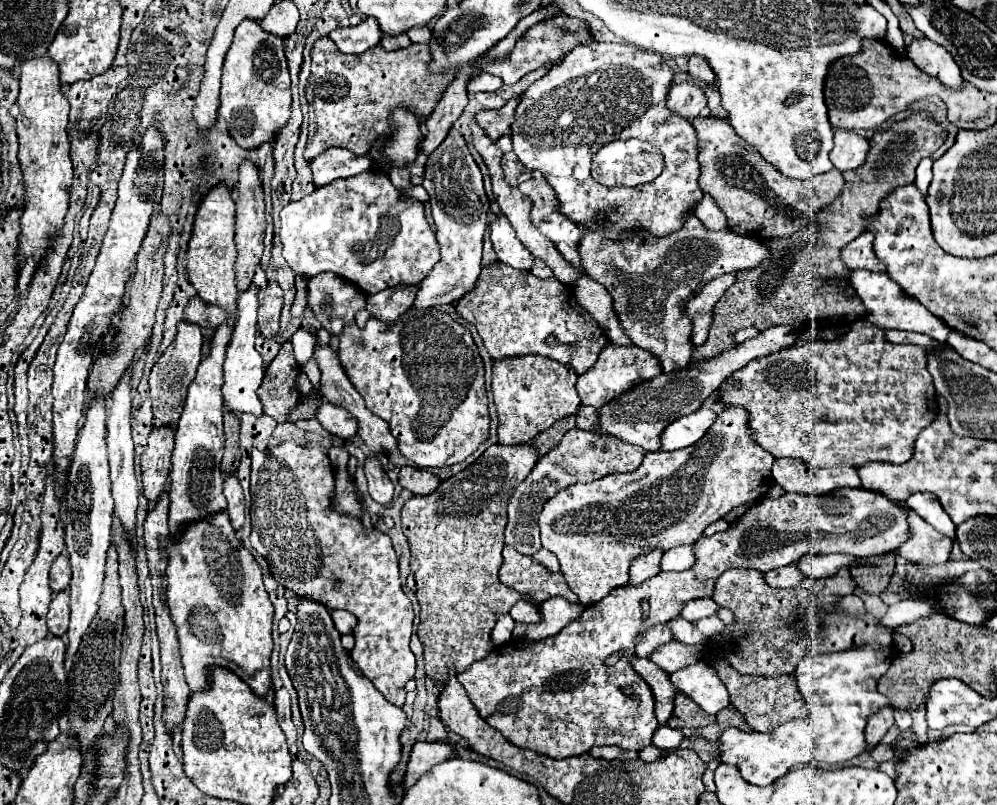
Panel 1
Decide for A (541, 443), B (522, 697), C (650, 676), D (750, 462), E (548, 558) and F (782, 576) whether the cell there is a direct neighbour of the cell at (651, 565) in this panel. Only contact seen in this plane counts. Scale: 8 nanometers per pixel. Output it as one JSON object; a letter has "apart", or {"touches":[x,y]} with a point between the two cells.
{"A":"apart","B":{"touches":[645,580]},"C":"apart","D":{"touches":[639,556]},"E":"apart","F":"apart"}

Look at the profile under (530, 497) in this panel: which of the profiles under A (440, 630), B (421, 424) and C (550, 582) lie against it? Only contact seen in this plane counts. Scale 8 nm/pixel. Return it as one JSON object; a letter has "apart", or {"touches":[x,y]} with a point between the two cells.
{"A":{"touches":[511,496]},"B":"apart","C":{"touches":[517,550]}}

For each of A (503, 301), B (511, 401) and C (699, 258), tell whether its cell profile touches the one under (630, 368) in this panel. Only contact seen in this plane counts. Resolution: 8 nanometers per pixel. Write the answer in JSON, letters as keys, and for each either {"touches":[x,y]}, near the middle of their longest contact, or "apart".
{"A":{"touches":[595,360]},"B":{"touches":[577,390]},"C":{"touches":[651,353]}}

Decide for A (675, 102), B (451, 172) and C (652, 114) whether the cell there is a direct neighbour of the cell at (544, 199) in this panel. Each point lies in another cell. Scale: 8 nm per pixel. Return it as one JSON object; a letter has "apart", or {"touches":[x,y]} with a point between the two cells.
{"A":"apart","B":"apart","C":{"touches":[556,200]}}

